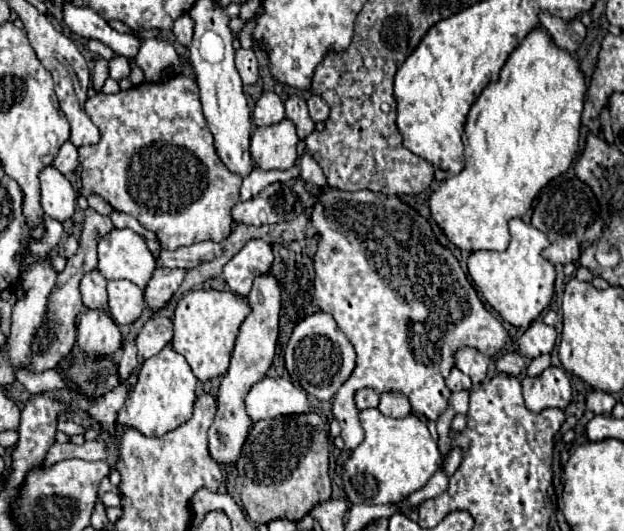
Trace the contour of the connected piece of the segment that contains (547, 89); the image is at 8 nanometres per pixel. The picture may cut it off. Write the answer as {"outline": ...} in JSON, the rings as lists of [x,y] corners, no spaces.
{"outline":[[[539,27],[509,55],[501,69],[501,79],[489,83],[485,91],[471,105],[467,115],[463,145],[465,169],[445,181],[429,197],[429,211],[445,237],[461,251],[505,251],[511,235],[507,229],[509,219],[523,217],[537,193],[557,175],[565,173],[573,163],[579,149],[579,127],[585,99],[585,81],[577,61],[571,53],[557,49]]]}

